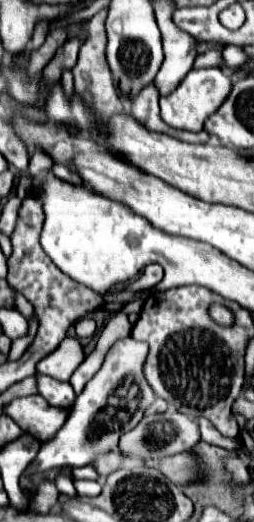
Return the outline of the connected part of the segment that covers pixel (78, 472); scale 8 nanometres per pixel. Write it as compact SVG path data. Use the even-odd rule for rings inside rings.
M73 467L73 479L95 479L101 481L93 467Z

